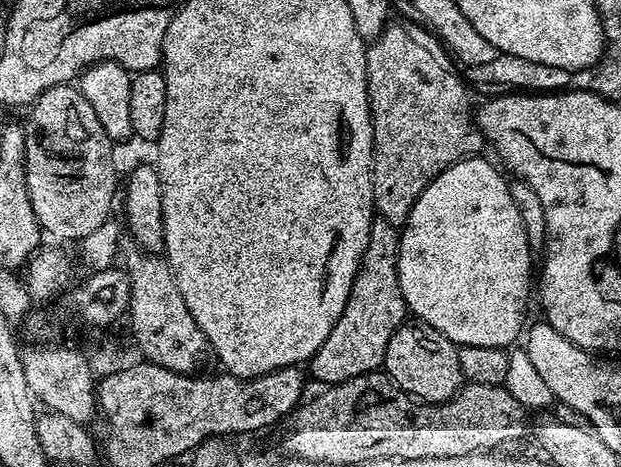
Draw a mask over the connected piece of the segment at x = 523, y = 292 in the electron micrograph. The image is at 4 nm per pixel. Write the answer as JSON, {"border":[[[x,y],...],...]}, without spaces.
{"border":[[[481,155],[471,156],[468,160],[461,160],[448,170],[444,170],[426,187],[424,194],[416,198],[416,206],[408,214],[406,223],[401,225],[398,237],[398,277],[400,290],[404,294],[404,302],[411,313],[414,312],[421,323],[440,330],[456,346],[510,346],[513,340],[523,335],[522,319],[526,316],[526,303],[532,300],[532,272],[530,276],[530,259],[532,253],[528,246],[528,234],[524,234],[524,222],[520,222],[520,210],[516,210],[516,202],[512,202],[512,194],[507,177],[501,171],[497,172],[488,161],[482,160]]]}

